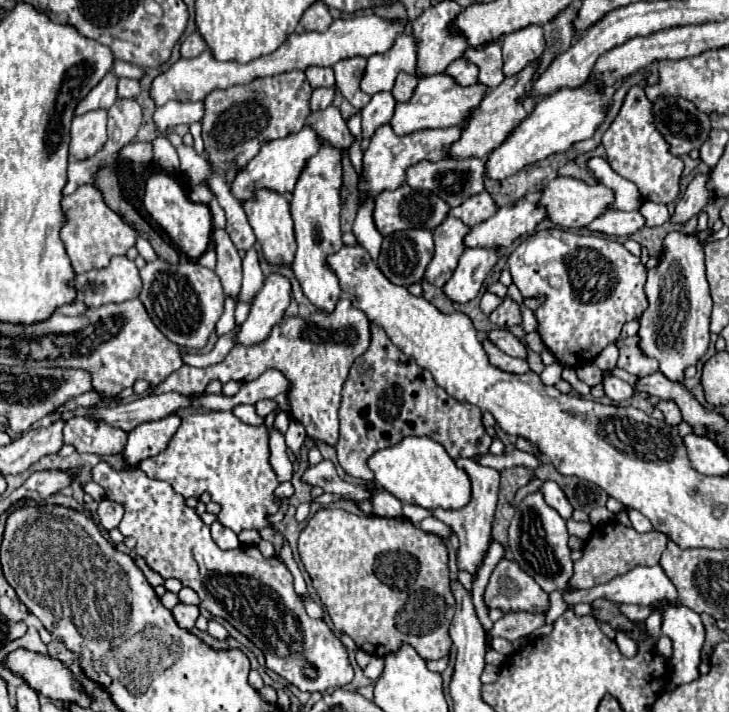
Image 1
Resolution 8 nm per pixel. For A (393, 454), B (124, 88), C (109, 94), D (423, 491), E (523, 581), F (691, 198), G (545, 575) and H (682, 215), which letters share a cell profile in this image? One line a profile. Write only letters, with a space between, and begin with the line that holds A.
A D
B
C
E
F H
G

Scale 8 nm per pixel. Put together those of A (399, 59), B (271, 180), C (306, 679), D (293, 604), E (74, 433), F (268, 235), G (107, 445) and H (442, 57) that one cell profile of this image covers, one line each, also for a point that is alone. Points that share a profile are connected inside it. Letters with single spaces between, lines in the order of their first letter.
A
B
C D
E G
F
H

